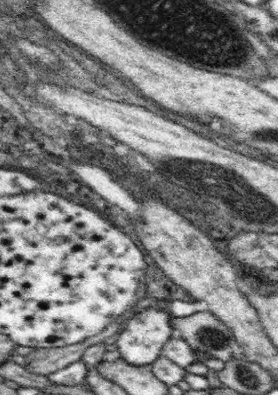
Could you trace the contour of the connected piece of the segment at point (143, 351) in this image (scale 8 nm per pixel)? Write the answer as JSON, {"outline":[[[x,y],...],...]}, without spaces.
{"outline":[[[150,306],[143,310],[137,310],[131,318],[126,319],[124,329],[114,339],[118,346],[117,356],[121,357],[132,368],[144,368],[146,365],[152,365],[160,357],[162,349],[174,335],[170,319],[170,313],[164,309]]]}

